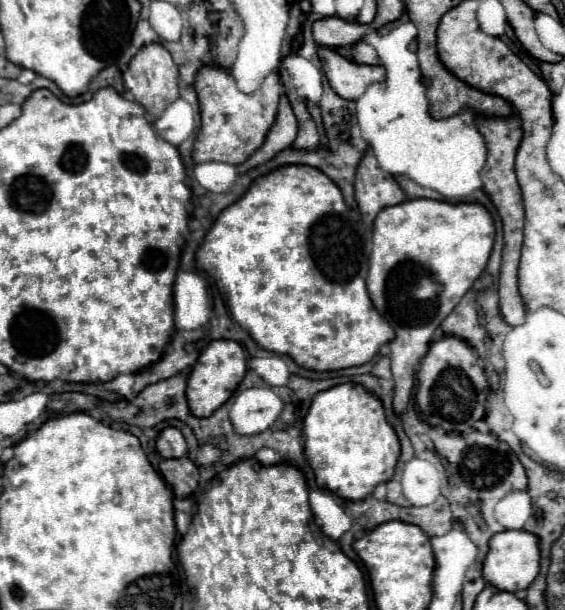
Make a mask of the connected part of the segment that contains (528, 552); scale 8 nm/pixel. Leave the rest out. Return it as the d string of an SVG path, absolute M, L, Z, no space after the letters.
M524 529L520 531L502 531L490 539L490 551L484 559L484 579L502 591L516 593L526 589L540 571L540 541L534 533Z

